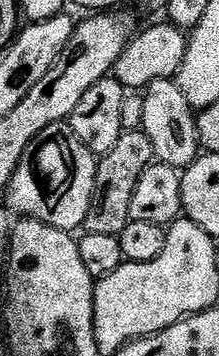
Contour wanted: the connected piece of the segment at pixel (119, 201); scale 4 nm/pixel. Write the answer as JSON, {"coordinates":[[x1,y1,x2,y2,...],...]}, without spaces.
{"coordinates":[[142,128,124,131,121,139,117,139,117,143,113,146,113,151,104,153,98,158,95,167,95,190,89,207,89,215,85,215,83,229,93,235,113,235,114,237,118,237,121,231,125,231,125,227,132,221,129,215,129,203,133,199,133,190,137,187,137,179,141,179,141,175,145,175,145,171,155,160,153,143,149,143,149,135,145,135]]}

